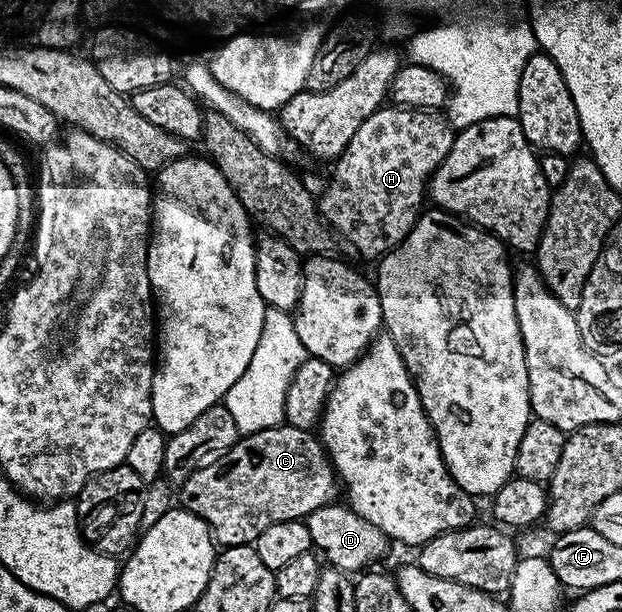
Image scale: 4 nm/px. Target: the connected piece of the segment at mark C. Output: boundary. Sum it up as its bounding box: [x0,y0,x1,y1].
[179,424,339,546]

